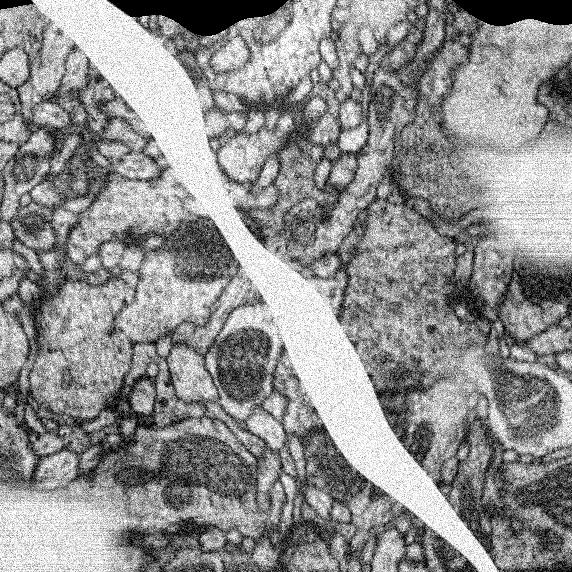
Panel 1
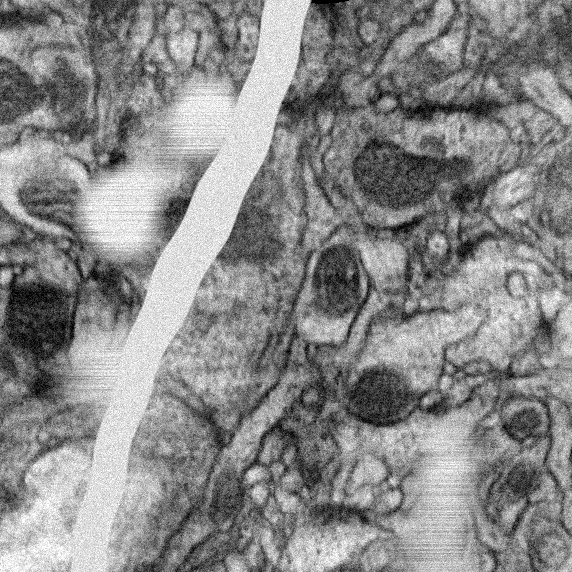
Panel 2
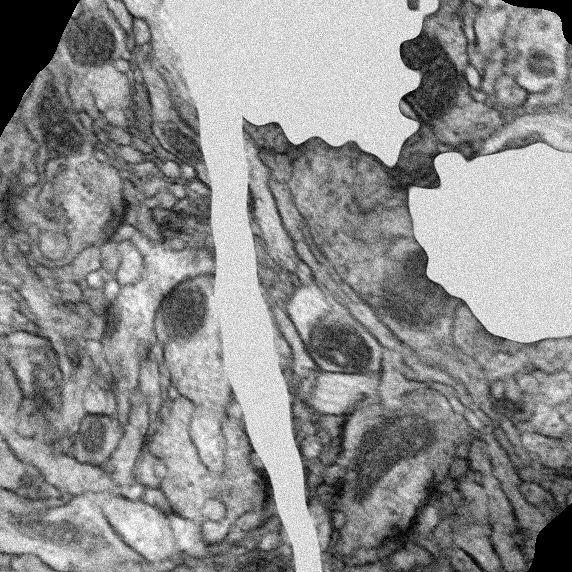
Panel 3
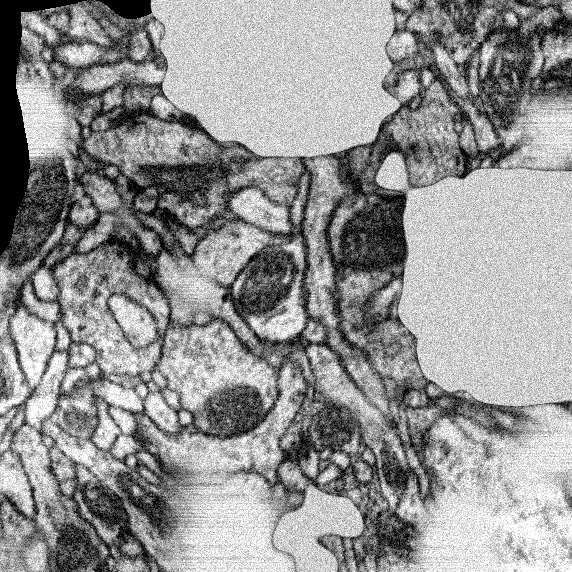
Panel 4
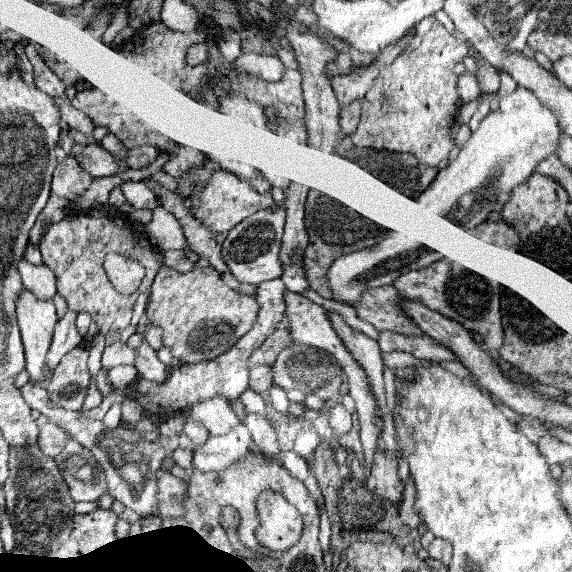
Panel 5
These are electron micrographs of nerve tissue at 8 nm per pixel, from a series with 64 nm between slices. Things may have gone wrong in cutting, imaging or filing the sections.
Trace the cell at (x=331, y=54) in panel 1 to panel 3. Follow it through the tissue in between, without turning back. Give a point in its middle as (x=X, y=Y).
(x=129, y=154)

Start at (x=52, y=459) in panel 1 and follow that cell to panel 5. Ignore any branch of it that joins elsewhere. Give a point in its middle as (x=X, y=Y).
(x=94, y=160)

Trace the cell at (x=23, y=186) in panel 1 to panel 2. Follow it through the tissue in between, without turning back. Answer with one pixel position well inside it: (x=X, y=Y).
(x=508, y=494)

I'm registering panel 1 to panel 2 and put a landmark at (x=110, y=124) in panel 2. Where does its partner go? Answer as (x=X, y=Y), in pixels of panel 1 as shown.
(x=469, y=472)

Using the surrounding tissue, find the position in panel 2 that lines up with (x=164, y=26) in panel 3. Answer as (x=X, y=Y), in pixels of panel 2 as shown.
(x=116, y=568)

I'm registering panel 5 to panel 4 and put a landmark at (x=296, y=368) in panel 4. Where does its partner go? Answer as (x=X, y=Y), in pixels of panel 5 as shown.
(x=273, y=308)

